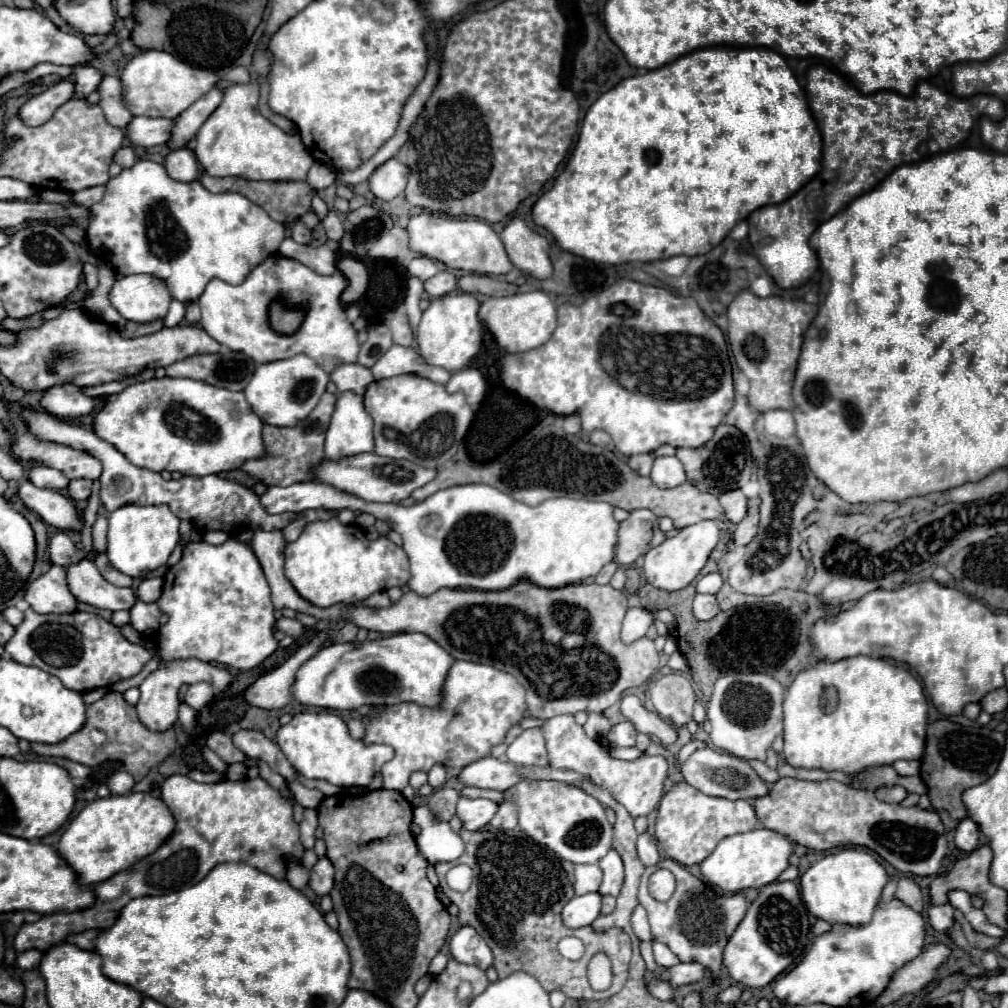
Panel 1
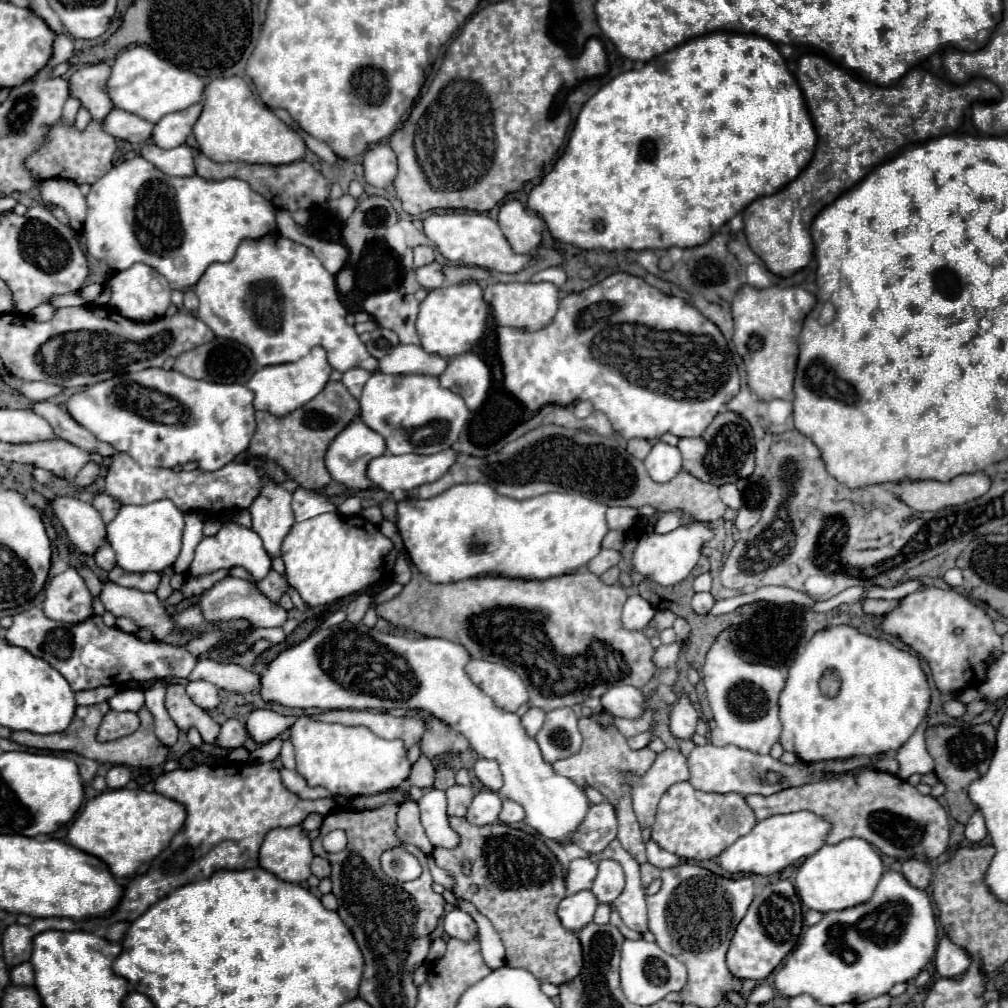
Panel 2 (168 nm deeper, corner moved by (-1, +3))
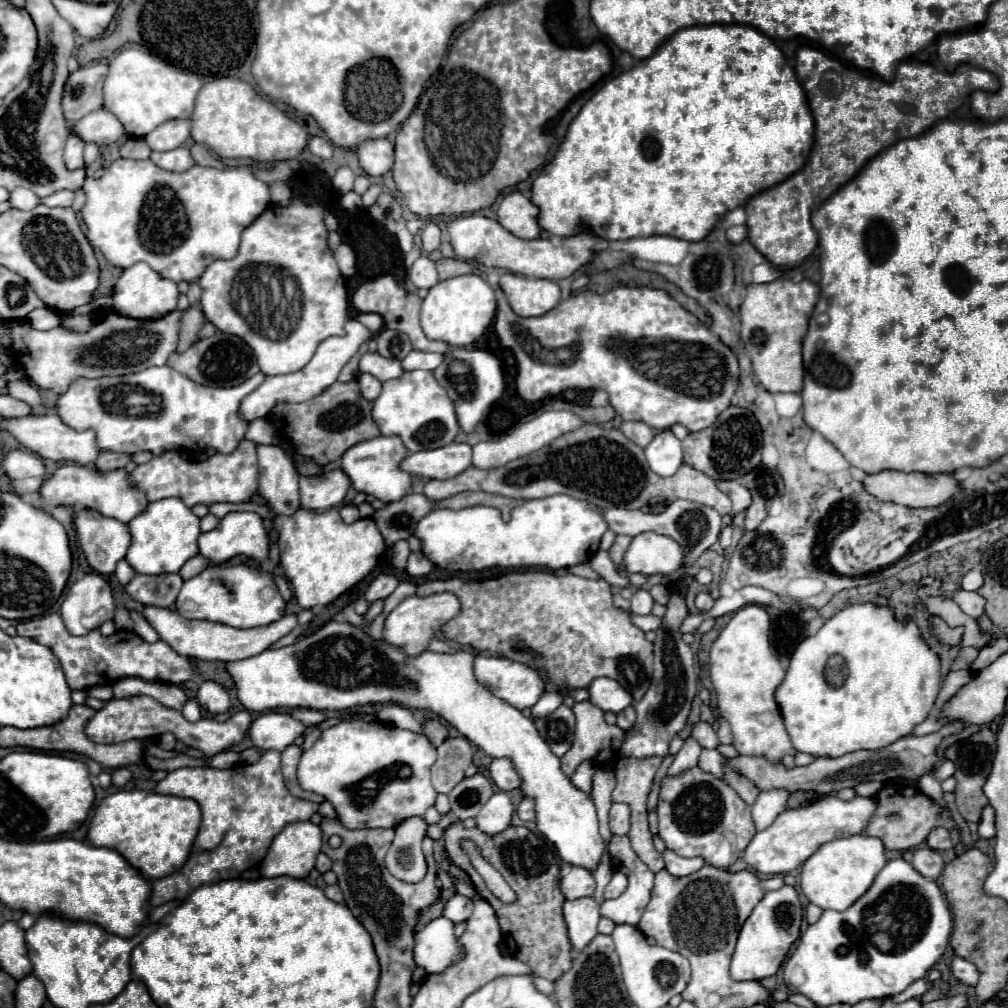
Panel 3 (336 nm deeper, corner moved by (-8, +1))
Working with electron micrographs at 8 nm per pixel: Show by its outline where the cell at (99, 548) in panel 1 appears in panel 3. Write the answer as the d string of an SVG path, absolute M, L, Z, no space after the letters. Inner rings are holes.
M121 560L119 564L117 564L117 570L115 570L115 576L117 576L117 580L123 584L123 586L127 586L129 582L131 582L131 578L135 576L135 570L125 562L125 560Z

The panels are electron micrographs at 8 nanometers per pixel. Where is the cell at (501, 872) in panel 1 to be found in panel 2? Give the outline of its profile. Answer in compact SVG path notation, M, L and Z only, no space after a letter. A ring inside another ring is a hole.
M450 818L450 826L460 834L462 842L456 850L434 848L434 860L440 868L450 872L450 876L454 878L452 892L460 898L470 900L492 922L492 926L496 928L496 932L500 934L500 938L504 942L506 964L516 966L516 968L526 968L534 976L538 976L538 980L550 982L550 984L556 984L556 986L560 986L564 982L570 982L576 976L580 976L582 966L584 966L582 942L580 942L578 934L568 932L556 916L556 908L558 908L560 900L566 896L566 878L564 878L562 866L558 864L552 850L540 838L536 838L532 834L526 834L522 830L510 828L506 824L472 826L466 818ZM462 860L472 860L470 874L460 872L460 862ZM472 884L478 886L478 892L470 892ZM502 890L510 892L510 896L496 898L496 892L502 892Z

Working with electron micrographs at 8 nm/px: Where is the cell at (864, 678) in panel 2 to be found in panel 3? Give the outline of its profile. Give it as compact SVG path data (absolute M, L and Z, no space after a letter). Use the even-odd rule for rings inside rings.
M873 602L851 604L831 616L817 634L797 644L785 680L775 690L775 700L797 752L837 758L857 750L879 750L909 736L913 726L929 716L941 688L939 668L937 652L929 648L911 618L897 620L891 606L877 606Z

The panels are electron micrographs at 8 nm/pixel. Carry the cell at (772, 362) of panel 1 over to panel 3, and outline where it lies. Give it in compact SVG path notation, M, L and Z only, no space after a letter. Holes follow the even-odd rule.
M777 278L769 284L749 284L747 296L739 308L741 340L751 358L753 372L769 392L801 392L803 360L801 342L807 334L809 316L819 300L819 286L811 280L793 282Z

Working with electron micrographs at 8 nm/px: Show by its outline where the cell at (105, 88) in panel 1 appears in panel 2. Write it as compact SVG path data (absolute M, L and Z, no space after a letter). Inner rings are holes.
M106 62L84 66L70 78L70 94L76 96L82 106L86 106L94 120L102 122L114 108L108 94L108 78L112 68Z

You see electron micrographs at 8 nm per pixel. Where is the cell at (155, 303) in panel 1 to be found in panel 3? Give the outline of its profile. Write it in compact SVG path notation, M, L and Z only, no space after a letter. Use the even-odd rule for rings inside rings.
M139 262L123 270L121 278L117 280L115 292L113 292L113 310L127 318L139 318L139 320L161 318L177 308L177 296L179 296L177 282L159 276L151 266Z

